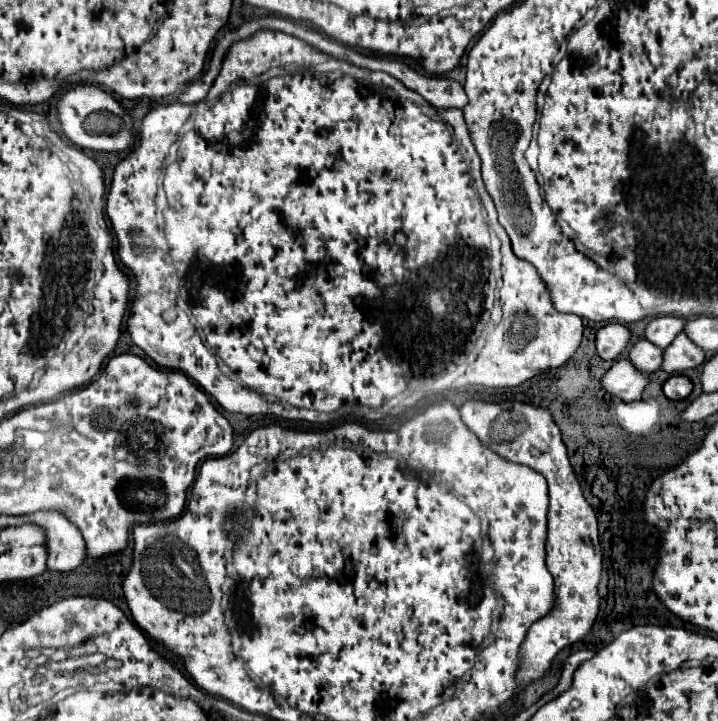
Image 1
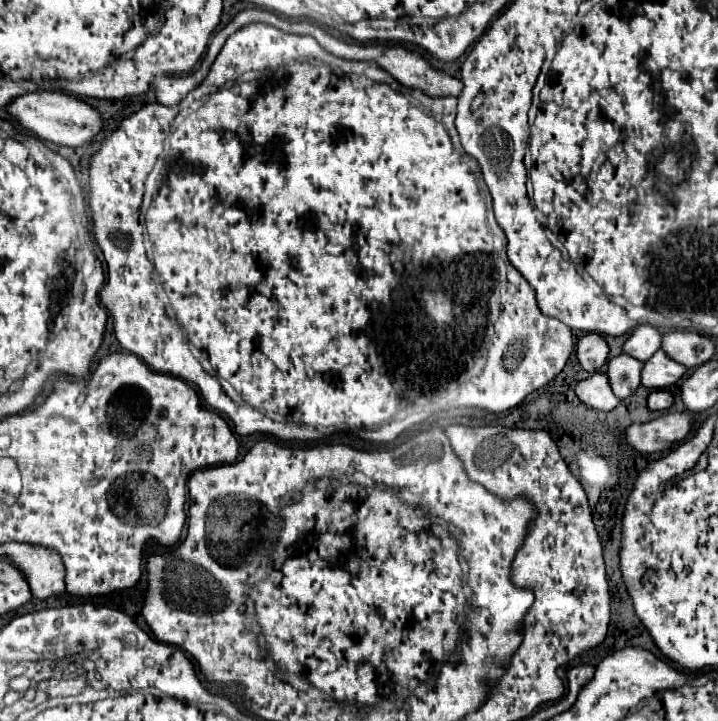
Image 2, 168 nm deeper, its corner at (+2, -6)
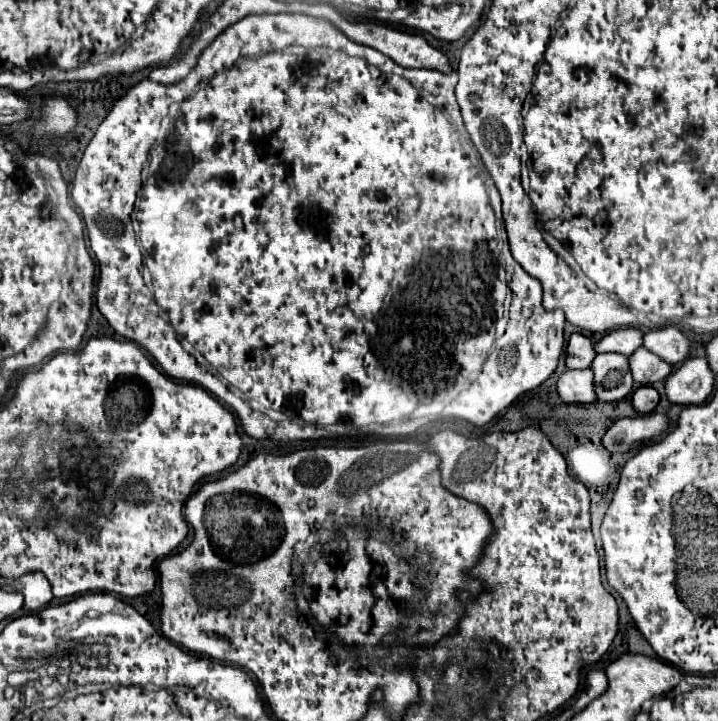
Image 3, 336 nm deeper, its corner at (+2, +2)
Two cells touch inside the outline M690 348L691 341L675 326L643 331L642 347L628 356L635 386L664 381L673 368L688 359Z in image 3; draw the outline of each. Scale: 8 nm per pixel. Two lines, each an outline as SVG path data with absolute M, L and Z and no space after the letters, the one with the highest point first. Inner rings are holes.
M669 325L657 330L643 331L642 347L676 368L688 359L691 341L684 336L682 330Z
M643 347L628 356L628 362L635 386L664 381L673 369L668 362Z

